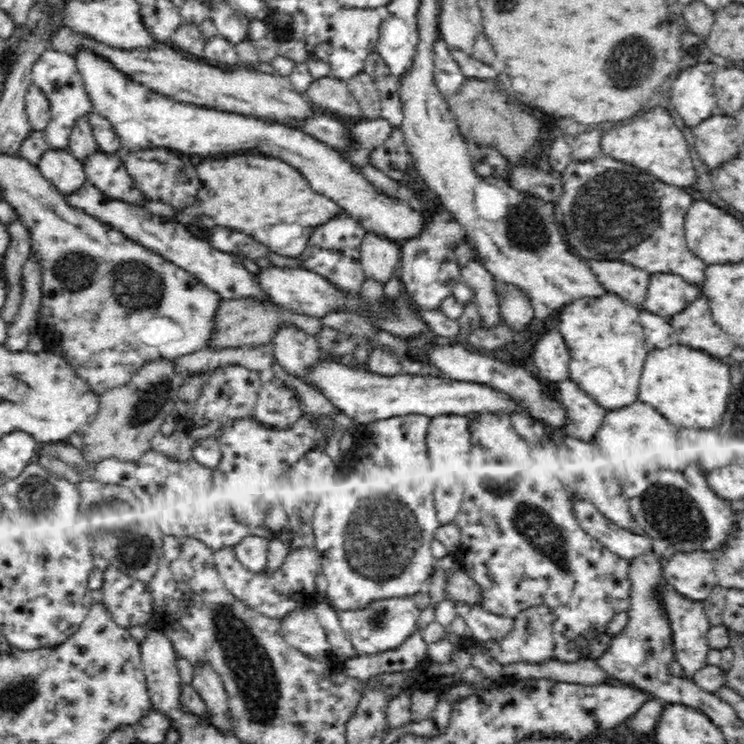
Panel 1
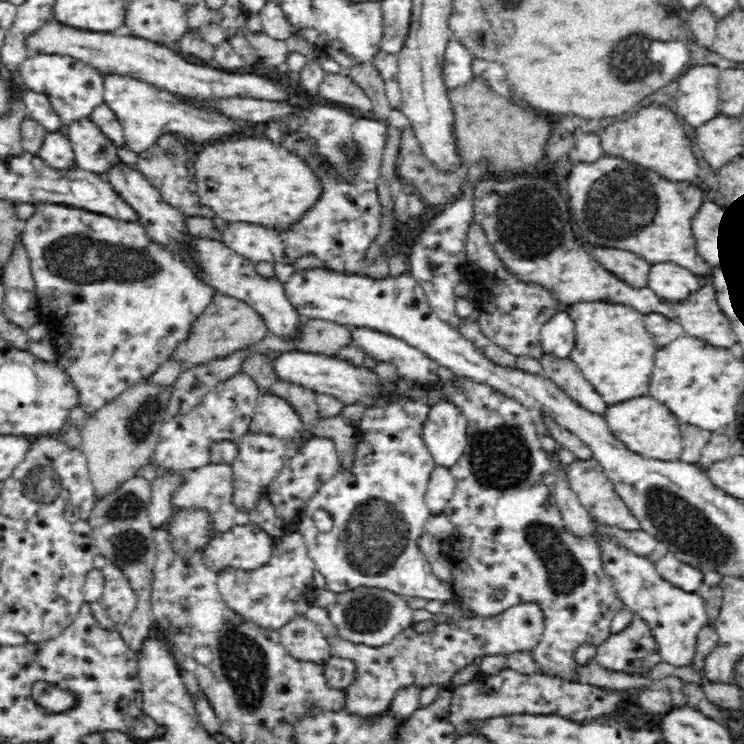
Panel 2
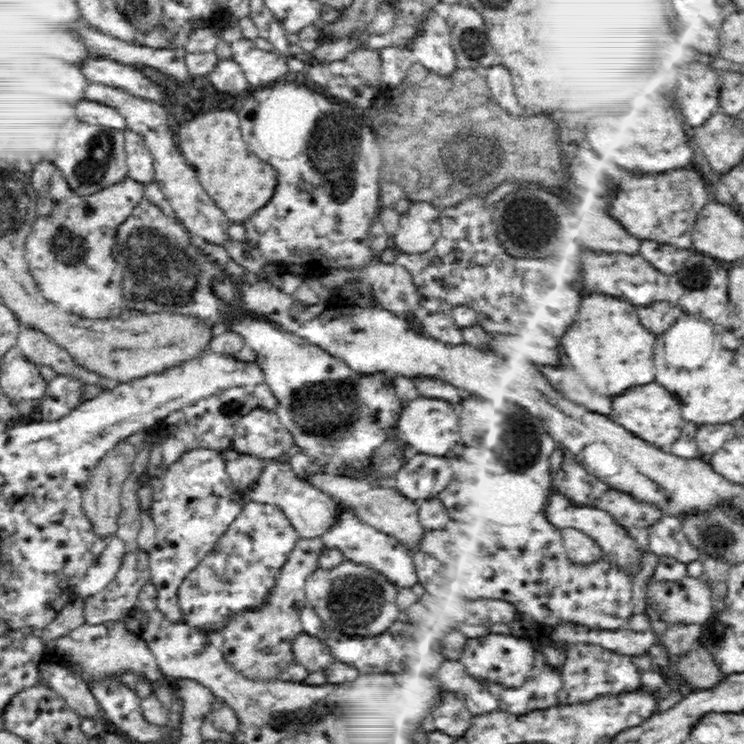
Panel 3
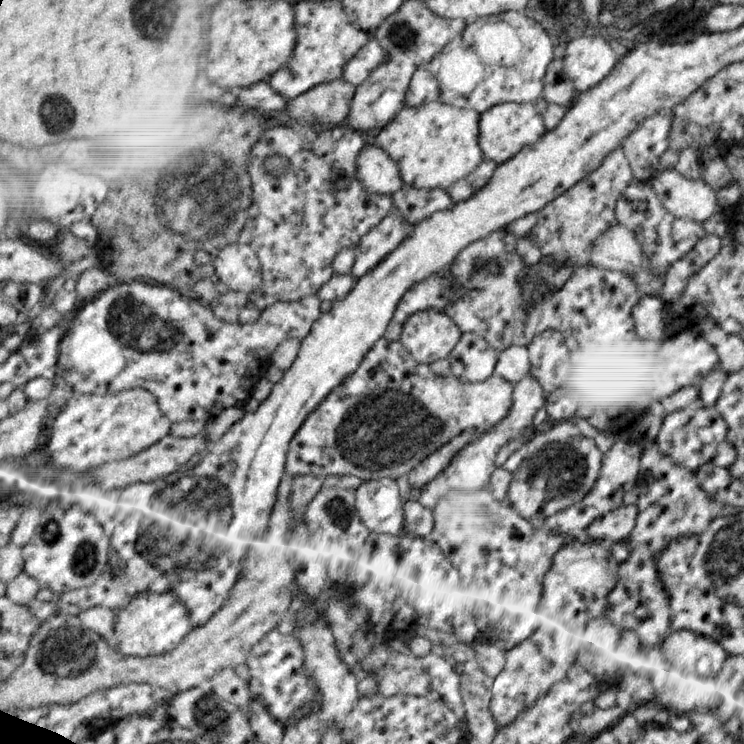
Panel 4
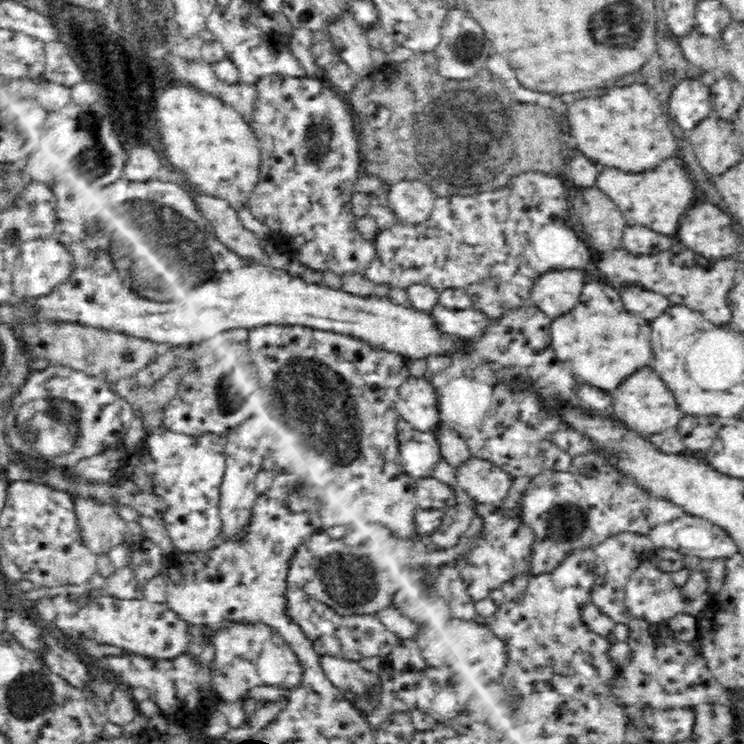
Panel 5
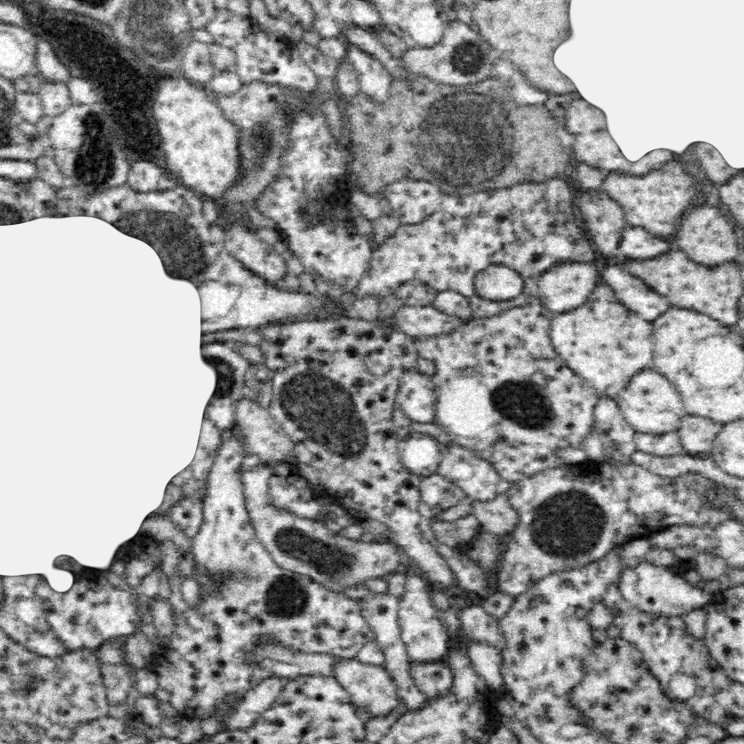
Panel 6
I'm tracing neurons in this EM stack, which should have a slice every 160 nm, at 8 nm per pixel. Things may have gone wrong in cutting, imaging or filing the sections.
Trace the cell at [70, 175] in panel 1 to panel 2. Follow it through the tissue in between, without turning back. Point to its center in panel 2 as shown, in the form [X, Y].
[56, 150]

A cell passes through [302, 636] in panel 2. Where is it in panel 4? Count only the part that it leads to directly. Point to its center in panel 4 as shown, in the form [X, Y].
[617, 524]

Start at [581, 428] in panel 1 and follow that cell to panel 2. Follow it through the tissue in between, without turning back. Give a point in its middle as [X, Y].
[564, 372]

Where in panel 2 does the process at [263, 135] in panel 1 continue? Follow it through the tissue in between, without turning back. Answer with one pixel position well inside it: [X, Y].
[146, 113]

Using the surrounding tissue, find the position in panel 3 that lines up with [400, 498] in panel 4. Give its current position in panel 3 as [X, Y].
[264, 454]

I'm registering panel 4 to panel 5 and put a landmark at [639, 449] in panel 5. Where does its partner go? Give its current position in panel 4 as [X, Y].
[546, 151]

